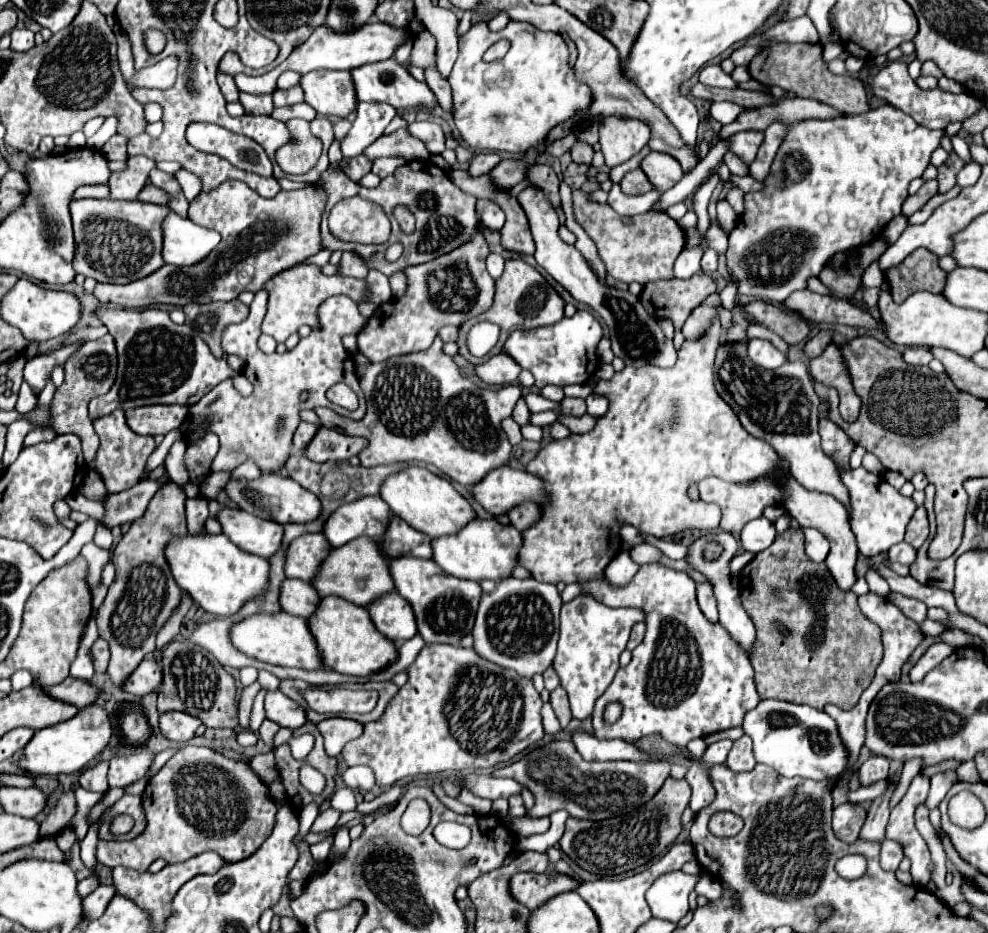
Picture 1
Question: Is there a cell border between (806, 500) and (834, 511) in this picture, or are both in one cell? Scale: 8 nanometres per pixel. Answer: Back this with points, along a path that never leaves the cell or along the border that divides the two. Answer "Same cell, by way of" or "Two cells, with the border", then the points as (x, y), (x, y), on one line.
Same cell, by way of (820, 504)

